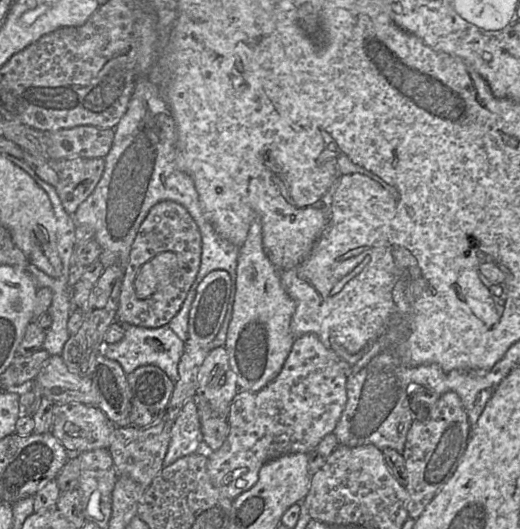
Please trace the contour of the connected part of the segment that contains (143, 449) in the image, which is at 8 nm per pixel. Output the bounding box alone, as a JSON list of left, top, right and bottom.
[109,412,173,489]

